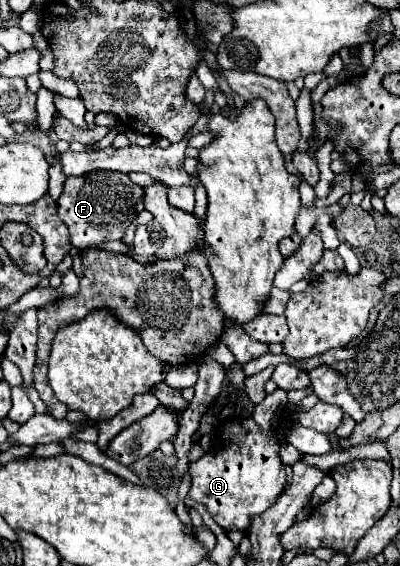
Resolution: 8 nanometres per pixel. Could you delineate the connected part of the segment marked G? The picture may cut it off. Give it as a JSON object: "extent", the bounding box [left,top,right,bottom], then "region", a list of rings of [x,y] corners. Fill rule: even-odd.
{"extent":[189,421,285,531],"region":[[[223,421],[219,431],[229,431],[225,447],[205,453],[189,467],[191,491],[189,499],[203,503],[215,523],[225,531],[247,531],[253,517],[267,511],[285,489],[285,471],[279,459],[279,437],[265,437],[255,421]]]}

